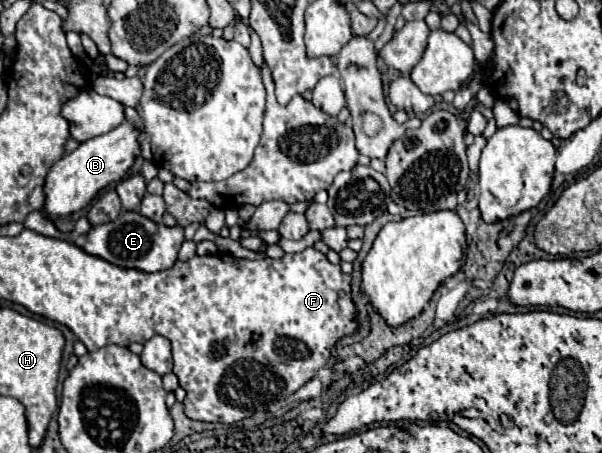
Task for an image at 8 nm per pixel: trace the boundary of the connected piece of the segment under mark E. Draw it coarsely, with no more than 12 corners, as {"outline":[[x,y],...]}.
{"outline":[[122,210],[84,250],[116,266],[174,266],[184,230]]}

